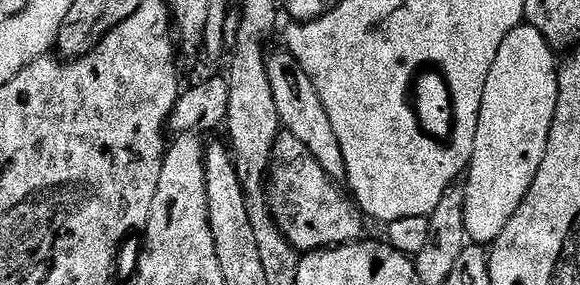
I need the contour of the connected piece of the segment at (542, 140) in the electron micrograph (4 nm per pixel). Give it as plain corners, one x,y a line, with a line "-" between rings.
523,22
511,30
499,47
494,65
487,75
487,86
483,90
482,108
479,110
478,129
474,134
473,158
467,165
469,181
463,185
465,194
465,235
474,245
489,246
507,226
525,195
533,185
535,174
543,162
551,126
557,105
558,57
553,57
554,49
545,35
532,24

